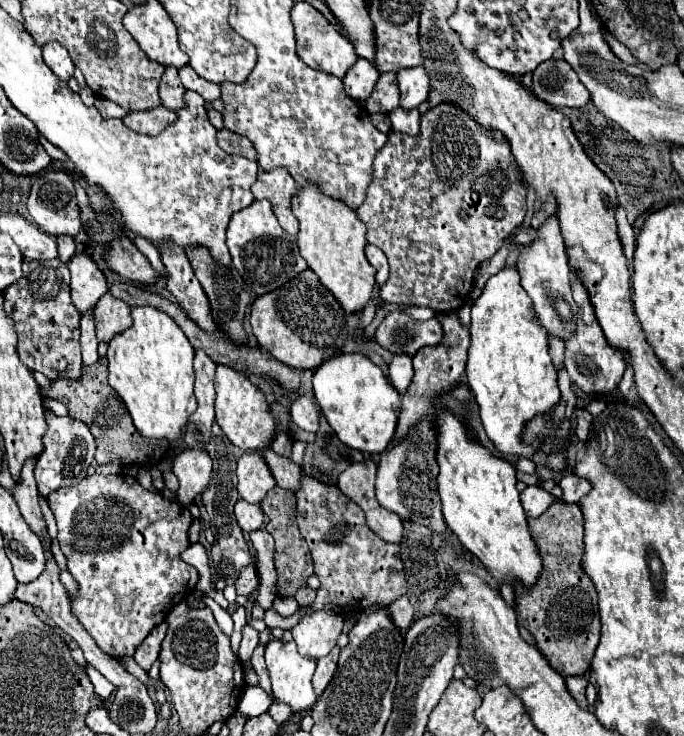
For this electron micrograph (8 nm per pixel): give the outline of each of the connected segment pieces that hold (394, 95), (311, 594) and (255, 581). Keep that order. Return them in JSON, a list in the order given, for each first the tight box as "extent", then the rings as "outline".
[{"extent":[367,73,399,113],"outline":[[[381,73],[375,91],[367,99],[369,113],[389,113],[391,109],[399,107],[399,87],[397,87],[397,73]]]},{"extent":[295,585,315,607],"outline":[[[307,585],[297,589],[297,593],[295,593],[295,601],[297,601],[301,607],[307,607],[311,599],[315,599],[315,589],[311,589],[311,587],[307,587]]]},{"extent":[235,565,259,597],"outline":[[[247,565],[247,567],[243,569],[243,573],[239,575],[235,587],[237,587],[237,595],[245,595],[245,597],[249,597],[249,595],[253,595],[253,593],[257,591],[257,587],[259,587],[259,577],[257,577],[255,565]]]}]

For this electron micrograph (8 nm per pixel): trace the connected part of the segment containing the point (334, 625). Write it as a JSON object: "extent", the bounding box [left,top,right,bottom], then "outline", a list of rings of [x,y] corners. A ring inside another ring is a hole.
{"extent":[291,611,343,659],"outline":[[[333,611],[307,613],[295,627],[291,627],[299,653],[309,655],[313,659],[325,657],[335,647],[341,631],[343,619]]]}

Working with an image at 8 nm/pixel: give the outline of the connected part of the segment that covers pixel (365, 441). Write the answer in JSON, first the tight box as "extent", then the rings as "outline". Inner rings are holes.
{"extent":[313,353,401,453],"outline":[[[345,353],[323,361],[313,375],[313,391],[327,423],[345,445],[361,453],[383,453],[391,445],[401,411],[401,395],[369,357]]]}

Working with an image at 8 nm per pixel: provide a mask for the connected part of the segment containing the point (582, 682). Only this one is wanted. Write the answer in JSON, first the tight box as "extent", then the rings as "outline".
{"extent":[565,675,587,709],"outline":[[[577,675],[577,677],[565,677],[567,689],[573,695],[573,699],[577,701],[577,705],[581,709],[587,709],[587,699],[585,699],[585,689],[587,689],[587,677],[585,675]]]}

